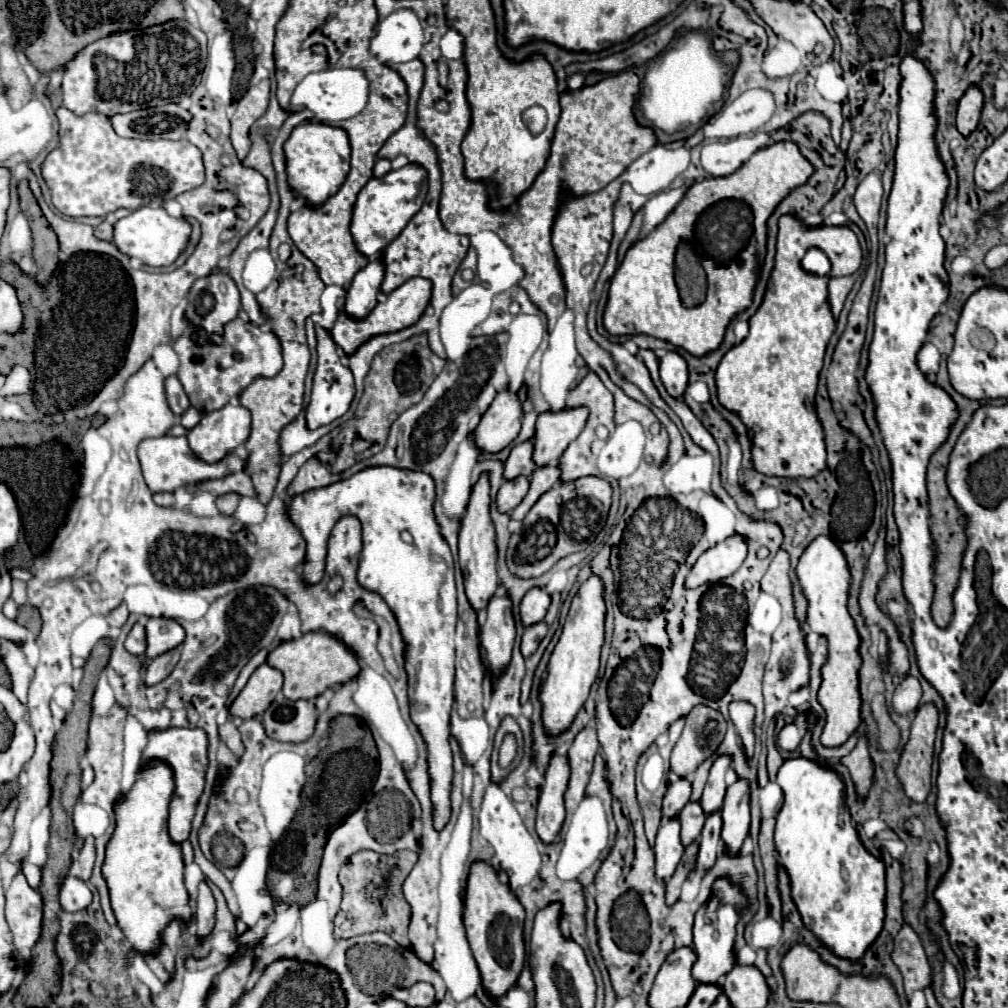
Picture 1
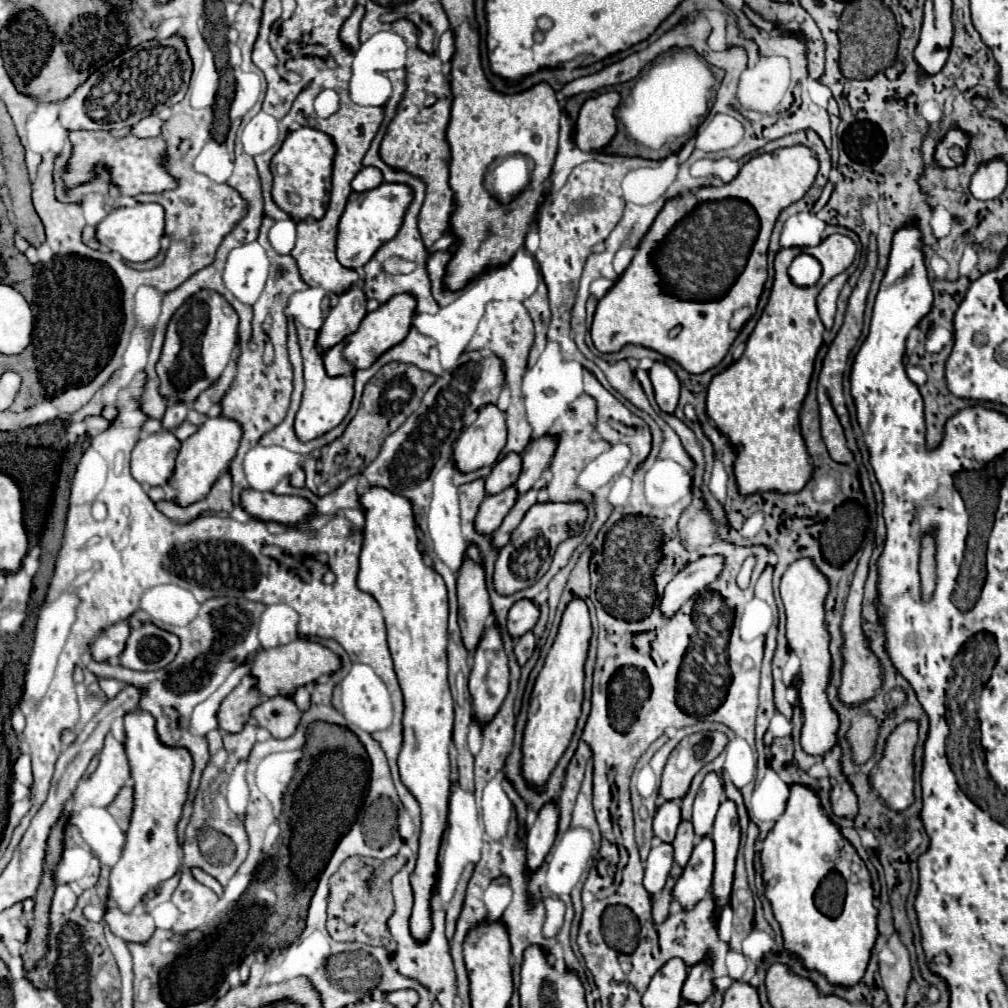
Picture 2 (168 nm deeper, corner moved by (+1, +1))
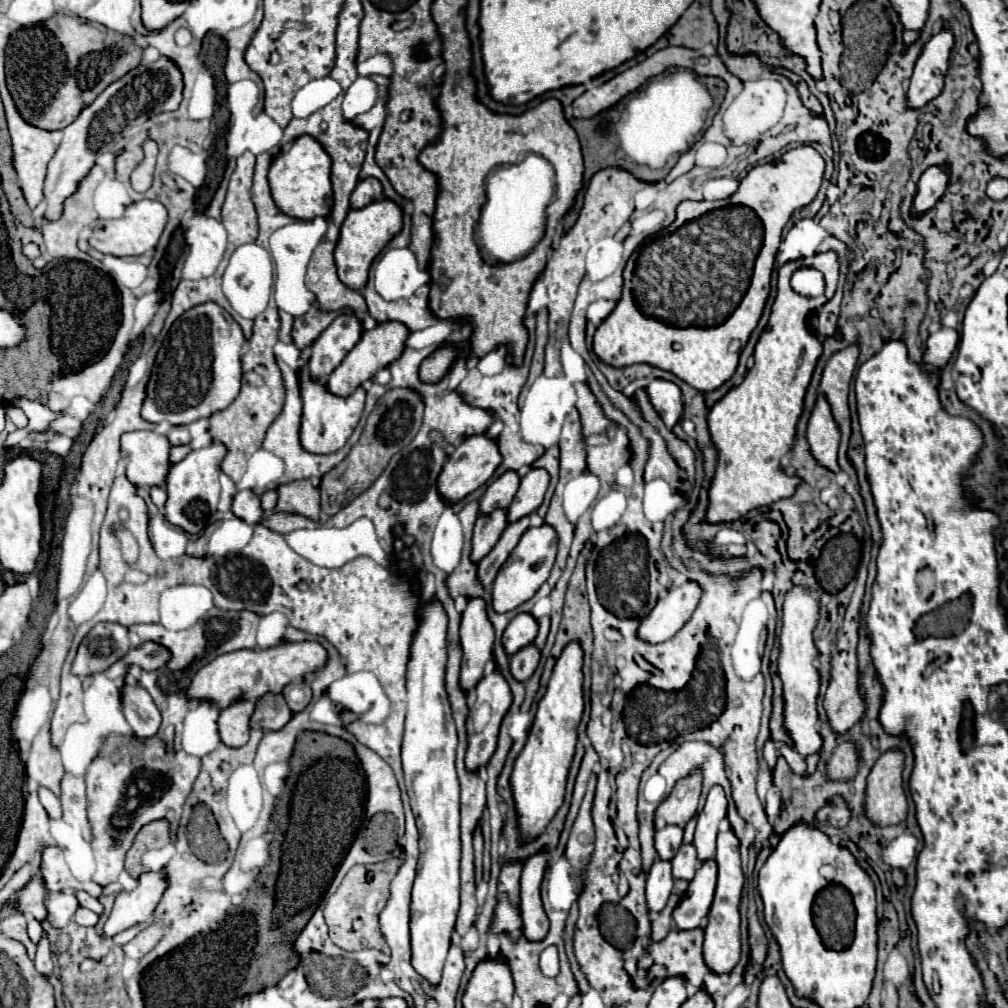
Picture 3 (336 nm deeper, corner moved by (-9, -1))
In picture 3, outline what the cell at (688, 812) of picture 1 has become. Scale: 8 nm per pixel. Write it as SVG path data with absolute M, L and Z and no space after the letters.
M683 844L679 848L679 852L675 854L675 858L671 860L673 864L673 876L675 878L683 878L683 880L693 880L695 870L697 870L697 850L693 844Z

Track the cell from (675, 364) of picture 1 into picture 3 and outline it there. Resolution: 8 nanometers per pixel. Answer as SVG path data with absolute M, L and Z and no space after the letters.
M655 378L647 386L647 392L651 396L655 410L661 414L663 422L667 426L675 426L683 416L683 394L679 386L671 380Z

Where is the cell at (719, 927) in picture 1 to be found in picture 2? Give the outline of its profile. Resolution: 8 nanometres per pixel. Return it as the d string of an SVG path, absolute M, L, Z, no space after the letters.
M705 960L705 962L689 968L689 976L683 984L681 998L691 1004L703 1004L711 996L711 992L713 992L711 968L709 968L709 960Z

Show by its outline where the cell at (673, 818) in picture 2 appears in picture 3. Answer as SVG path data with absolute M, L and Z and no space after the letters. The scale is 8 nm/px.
M663 826L655 834L655 850L661 860L671 860L683 844L683 826Z

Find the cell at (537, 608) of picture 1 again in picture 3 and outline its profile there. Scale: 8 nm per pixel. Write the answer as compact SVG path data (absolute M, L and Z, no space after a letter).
M519 612L507 626L503 634L503 646L505 652L511 656L523 646L531 644L539 632L539 622L529 612Z

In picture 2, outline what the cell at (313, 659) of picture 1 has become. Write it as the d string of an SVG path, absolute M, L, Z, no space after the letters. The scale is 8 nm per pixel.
M299 638L277 646L277 648L269 648L269 650L257 650L249 660L249 674L257 680L255 690L259 690L261 696L271 698L271 696L291 696L295 692L297 686L309 684L313 680L317 680L323 674L333 674L337 672L337 668L341 668L341 660L337 660L337 656L325 648L319 642L311 642L305 638Z

